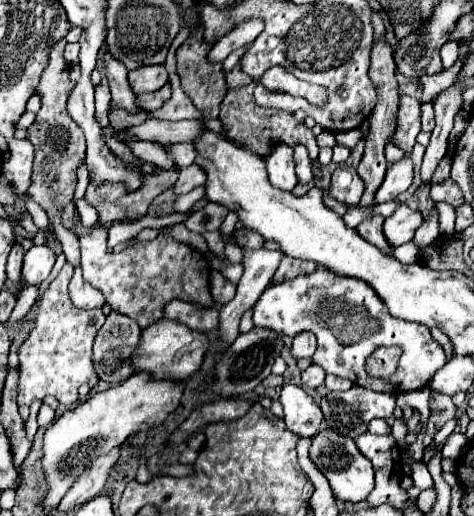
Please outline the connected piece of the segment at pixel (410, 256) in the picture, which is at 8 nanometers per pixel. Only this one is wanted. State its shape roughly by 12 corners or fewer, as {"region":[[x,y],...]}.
{"region":[[411,241],[394,248],[403,264],[420,262],[420,252]]}

